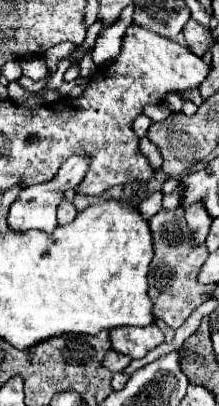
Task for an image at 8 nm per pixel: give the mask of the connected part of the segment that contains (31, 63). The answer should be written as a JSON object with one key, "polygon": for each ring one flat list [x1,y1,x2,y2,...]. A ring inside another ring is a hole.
{"polygon":[[26,57,20,61,23,75,29,77,33,81,39,81,44,78,48,71,44,65,44,59,40,57]]}

